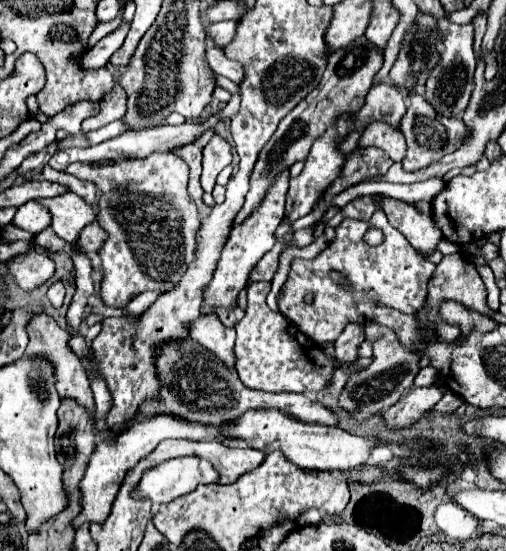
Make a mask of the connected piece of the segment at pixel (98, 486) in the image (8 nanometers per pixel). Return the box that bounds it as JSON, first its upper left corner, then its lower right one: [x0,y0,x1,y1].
[74,416,214,526]

